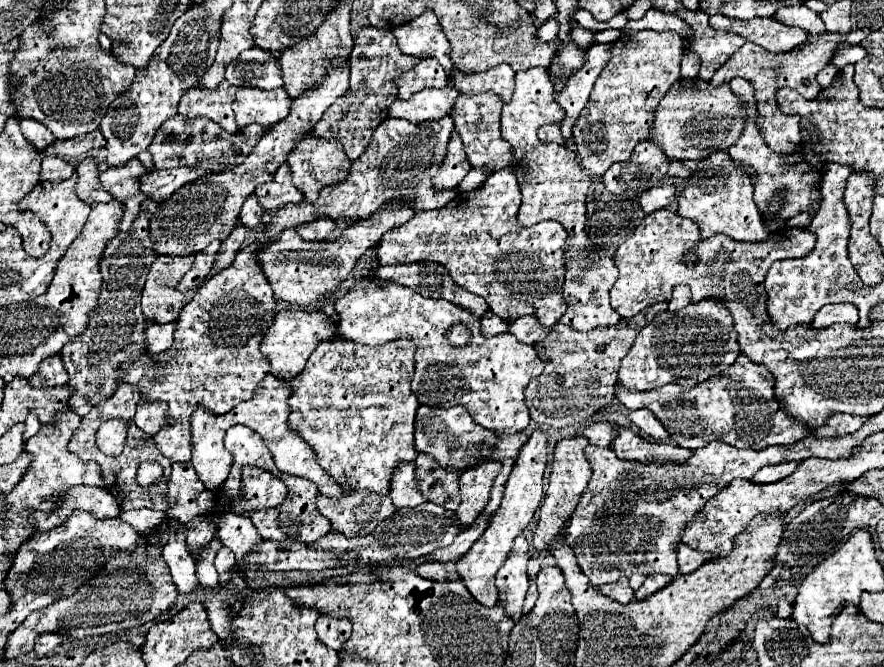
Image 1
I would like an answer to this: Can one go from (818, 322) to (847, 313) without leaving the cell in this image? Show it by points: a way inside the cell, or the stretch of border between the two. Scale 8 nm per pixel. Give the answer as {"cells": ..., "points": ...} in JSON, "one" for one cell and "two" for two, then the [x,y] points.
{"cells":"one","points":[[834,318]]}

